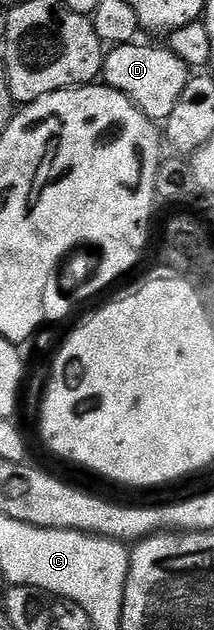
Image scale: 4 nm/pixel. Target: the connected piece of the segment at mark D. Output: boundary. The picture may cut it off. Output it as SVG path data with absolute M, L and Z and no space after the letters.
M142 43L111 47L102 61L101 79L106 87L120 90L120 94L129 98L149 120L164 122L172 114L176 98L184 94L184 86L188 86L192 70L169 47L153 48Z

